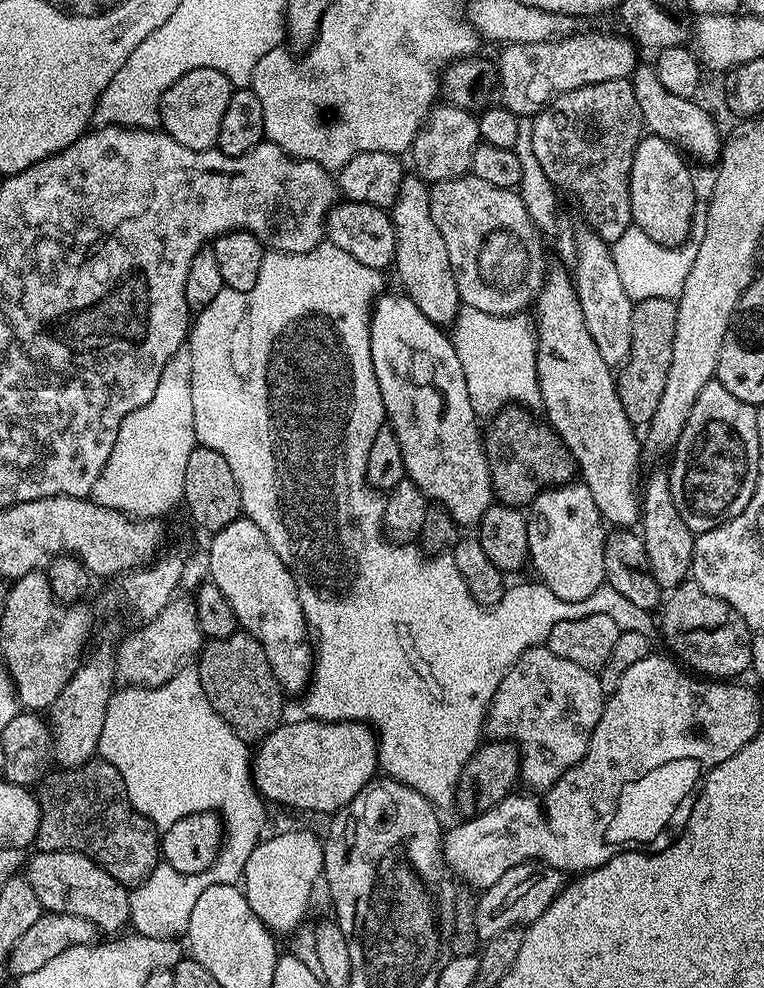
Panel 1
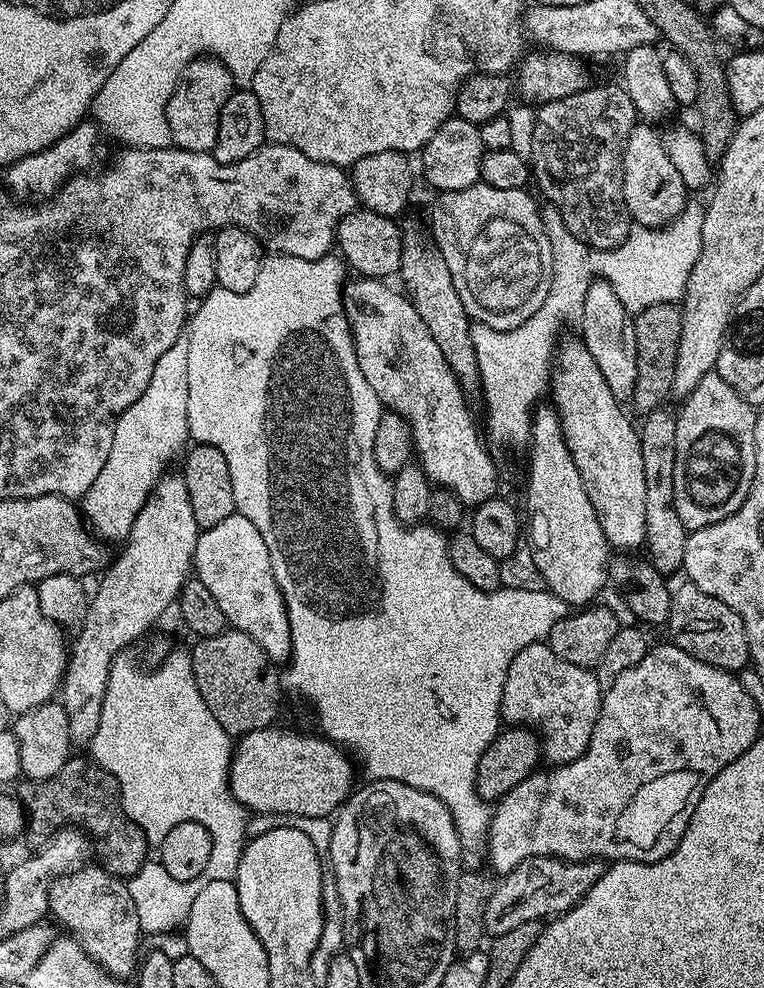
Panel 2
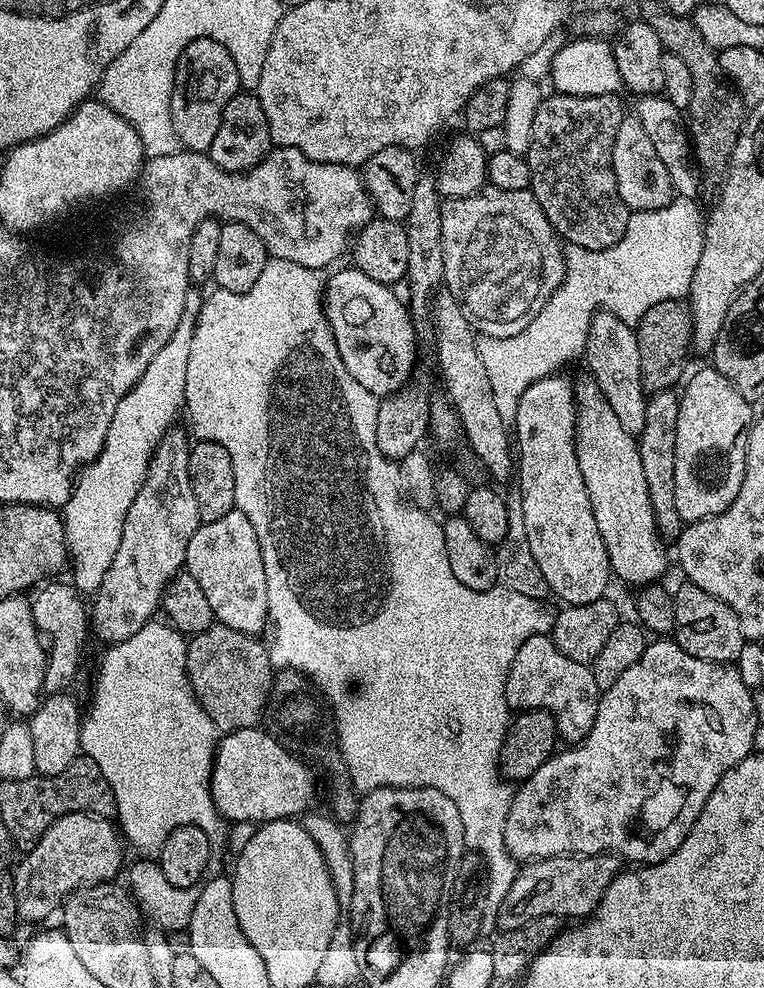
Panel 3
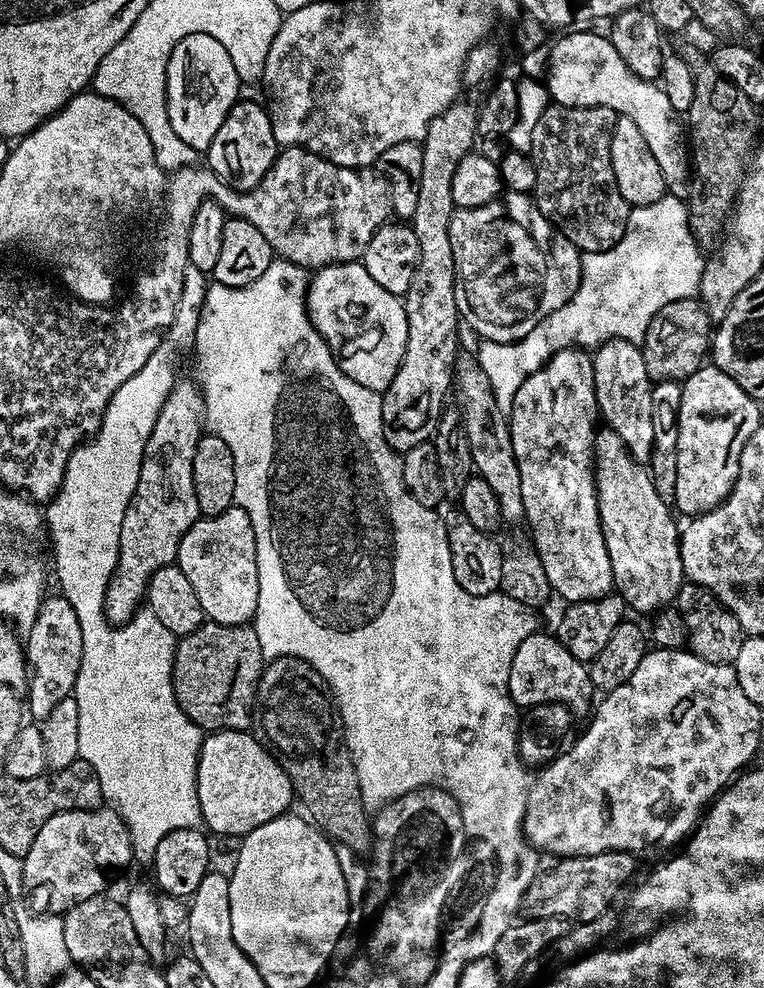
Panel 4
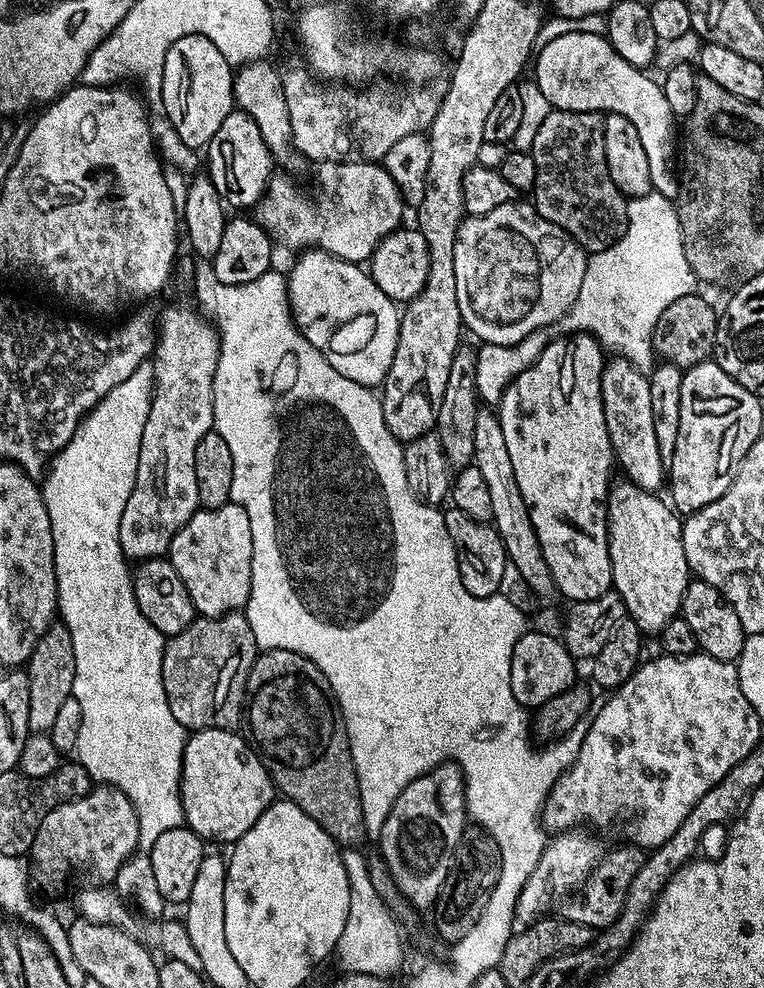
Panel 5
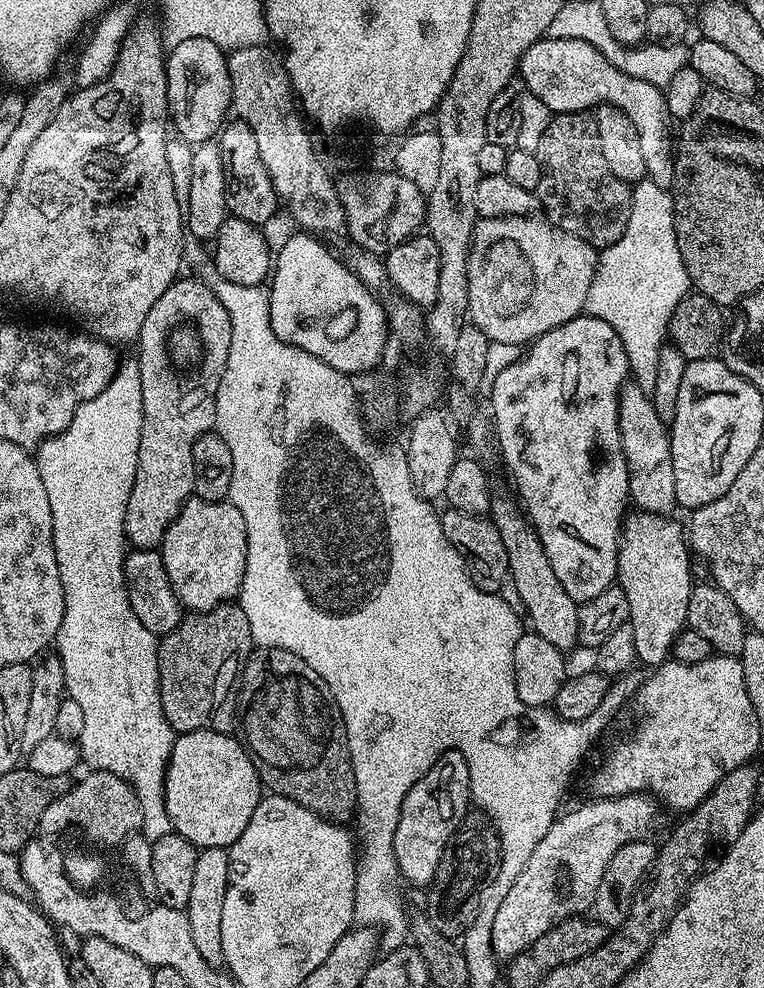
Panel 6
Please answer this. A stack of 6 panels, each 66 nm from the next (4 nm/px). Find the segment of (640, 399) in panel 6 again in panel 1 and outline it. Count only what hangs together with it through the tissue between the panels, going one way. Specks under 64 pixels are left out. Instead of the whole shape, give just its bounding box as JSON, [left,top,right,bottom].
[574,226,634,366]

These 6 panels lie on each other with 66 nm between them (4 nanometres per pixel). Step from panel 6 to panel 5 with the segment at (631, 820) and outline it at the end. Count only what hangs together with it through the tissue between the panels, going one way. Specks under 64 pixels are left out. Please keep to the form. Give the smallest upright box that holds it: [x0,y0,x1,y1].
[515,827,606,926]

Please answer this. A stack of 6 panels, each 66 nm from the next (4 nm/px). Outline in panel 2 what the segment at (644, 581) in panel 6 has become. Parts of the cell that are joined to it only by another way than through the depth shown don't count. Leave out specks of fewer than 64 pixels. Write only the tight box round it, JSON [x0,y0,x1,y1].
[551,339,646,549]

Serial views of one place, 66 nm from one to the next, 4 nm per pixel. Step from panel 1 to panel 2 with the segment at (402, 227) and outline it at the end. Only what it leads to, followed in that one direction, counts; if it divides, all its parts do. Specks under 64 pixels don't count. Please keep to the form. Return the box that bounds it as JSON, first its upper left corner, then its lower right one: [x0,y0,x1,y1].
[398,223,480,393]

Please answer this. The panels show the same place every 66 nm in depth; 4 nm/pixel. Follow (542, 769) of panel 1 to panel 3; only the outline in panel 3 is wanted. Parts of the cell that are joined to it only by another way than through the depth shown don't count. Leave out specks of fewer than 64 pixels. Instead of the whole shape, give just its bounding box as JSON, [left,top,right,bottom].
[506,635,602,746]

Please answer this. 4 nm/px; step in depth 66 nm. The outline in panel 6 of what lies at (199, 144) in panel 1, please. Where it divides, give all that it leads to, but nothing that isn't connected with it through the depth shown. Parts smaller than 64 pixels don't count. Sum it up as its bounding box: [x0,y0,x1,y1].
[166,38,232,146]

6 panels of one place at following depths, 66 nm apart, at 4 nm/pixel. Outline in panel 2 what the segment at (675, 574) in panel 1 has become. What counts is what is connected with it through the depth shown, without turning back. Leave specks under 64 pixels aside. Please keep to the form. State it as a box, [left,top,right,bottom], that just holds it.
[639,406,689,574]

